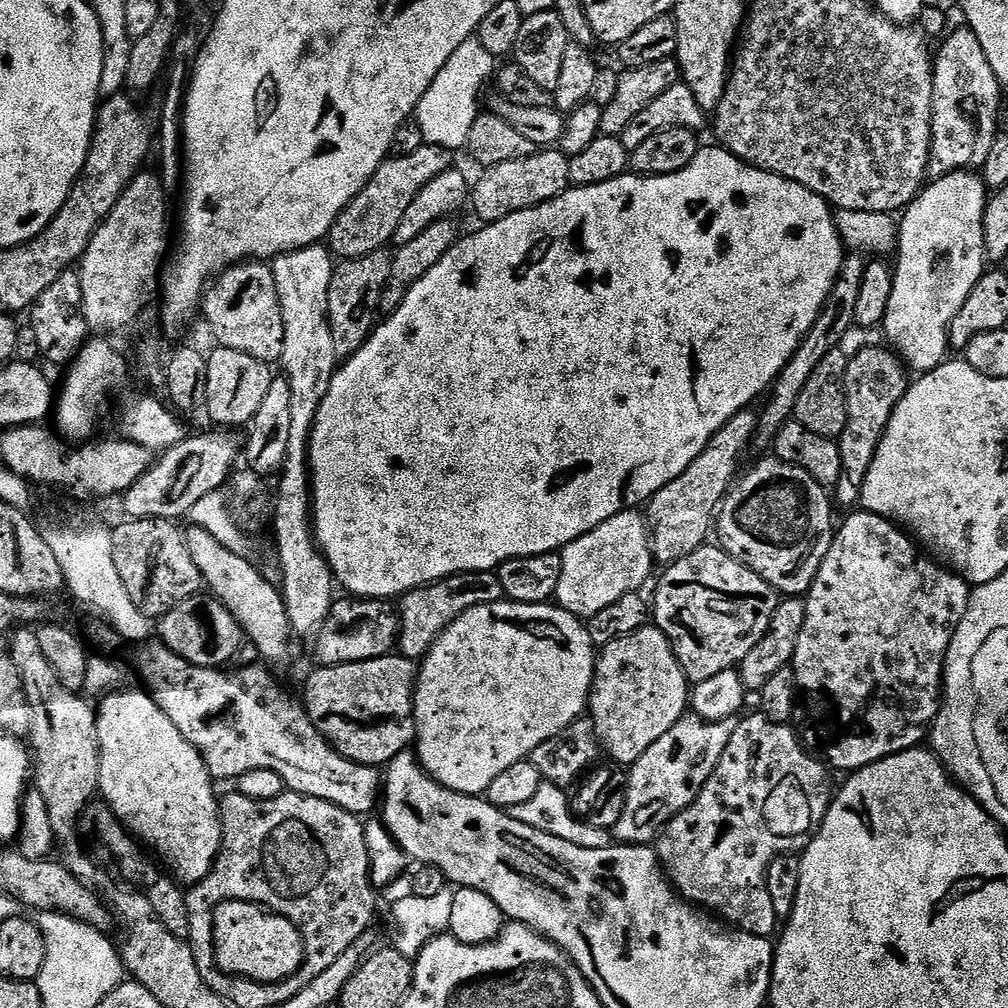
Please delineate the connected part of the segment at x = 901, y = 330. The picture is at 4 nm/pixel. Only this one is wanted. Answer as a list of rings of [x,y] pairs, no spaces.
[[[963,170],[935,177],[903,209],[904,221],[901,219],[898,224],[898,255],[895,257],[897,260],[894,260],[894,290],[890,294],[890,306],[886,306],[882,329],[887,343],[899,353],[913,373],[932,372],[939,364],[944,363],[950,352],[950,326],[958,310],[962,310],[962,302],[970,298],[970,290],[974,290],[974,286],[986,271],[984,211],[989,195],[983,175],[972,170]]]

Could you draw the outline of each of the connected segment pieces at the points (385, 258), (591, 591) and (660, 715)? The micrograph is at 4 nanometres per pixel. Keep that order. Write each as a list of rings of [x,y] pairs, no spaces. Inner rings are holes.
[[[387,251],[371,252],[369,256],[359,256],[353,260],[341,259],[333,267],[330,278],[330,302],[328,303],[328,325],[331,333],[334,334],[334,350],[337,357],[347,358],[355,354],[356,351],[366,343],[372,335],[372,329],[378,323],[378,313],[382,294],[388,285],[388,279],[392,276],[392,256]]]
[[[636,510],[614,514],[614,518],[567,544],[560,557],[562,578],[558,578],[555,603],[581,618],[598,614],[598,610],[606,610],[610,602],[618,602],[622,594],[640,592],[654,569],[648,521]]]
[[[645,626],[599,649],[592,679],[590,719],[603,751],[608,751],[618,763],[636,764],[689,708],[689,678],[660,628]]]

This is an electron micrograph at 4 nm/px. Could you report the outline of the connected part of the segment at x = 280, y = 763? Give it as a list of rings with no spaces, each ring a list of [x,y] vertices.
[[[148,642],[143,645],[144,648],[136,656],[136,668],[140,671],[140,676],[144,679],[143,687],[150,693],[152,700],[156,705],[164,711],[170,718],[170,722],[174,722],[174,726],[178,726],[178,730],[182,730],[182,734],[186,738],[186,742],[190,742],[190,746],[194,746],[200,751],[200,756],[204,759],[204,764],[208,767],[209,772],[217,781],[232,780],[235,781],[242,774],[246,774],[250,770],[274,770],[284,780],[285,789],[289,792],[296,792],[298,795],[308,795],[314,798],[325,799],[326,802],[333,803],[334,806],[341,807],[342,810],[352,812],[353,815],[364,818],[369,814],[367,812],[377,811],[378,805],[382,800],[382,772],[379,767],[369,766],[367,764],[355,764],[350,758],[343,756],[341,752],[337,752],[323,734],[316,729],[314,722],[308,716],[308,711],[304,708],[303,703],[299,699],[296,700],[276,681],[276,676],[271,667],[265,666],[263,663],[252,664],[249,668],[240,668],[237,672],[228,672],[232,670],[221,670],[219,668],[203,668],[202,666],[194,666],[190,662],[186,662],[186,658],[182,658],[178,654],[174,654],[162,642]]]

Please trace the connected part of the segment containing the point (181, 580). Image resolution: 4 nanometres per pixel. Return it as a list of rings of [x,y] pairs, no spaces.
[[[125,519],[125,524],[112,528],[114,542],[114,562],[118,565],[118,575],[122,578],[122,586],[126,586],[126,594],[134,598],[138,608],[149,618],[165,616],[174,610],[176,604],[189,600],[197,595],[202,588],[201,574],[194,564],[190,550],[187,549],[185,533],[179,523],[170,520]]]

